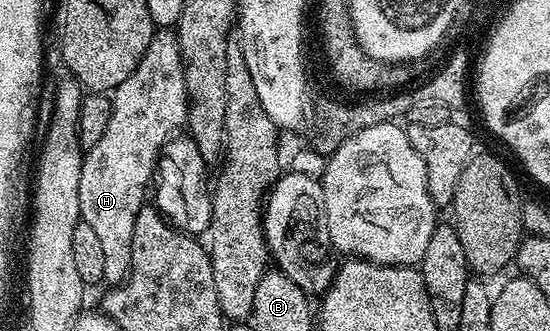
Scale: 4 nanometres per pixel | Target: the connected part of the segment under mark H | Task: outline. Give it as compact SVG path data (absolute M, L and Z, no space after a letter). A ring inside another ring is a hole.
M156 29L152 40L134 73L122 81L110 95L112 108L110 122L106 124L106 133L98 145L83 152L82 178L78 180L78 205L80 217L86 225L94 228L103 250L104 283L119 285L128 277L130 269L130 245L134 241L134 217L146 206L144 194L149 194L150 184L156 174L156 162L160 160L160 151L175 135L185 130L188 121L188 90L184 76L184 62L180 56L180 42L175 30Z

